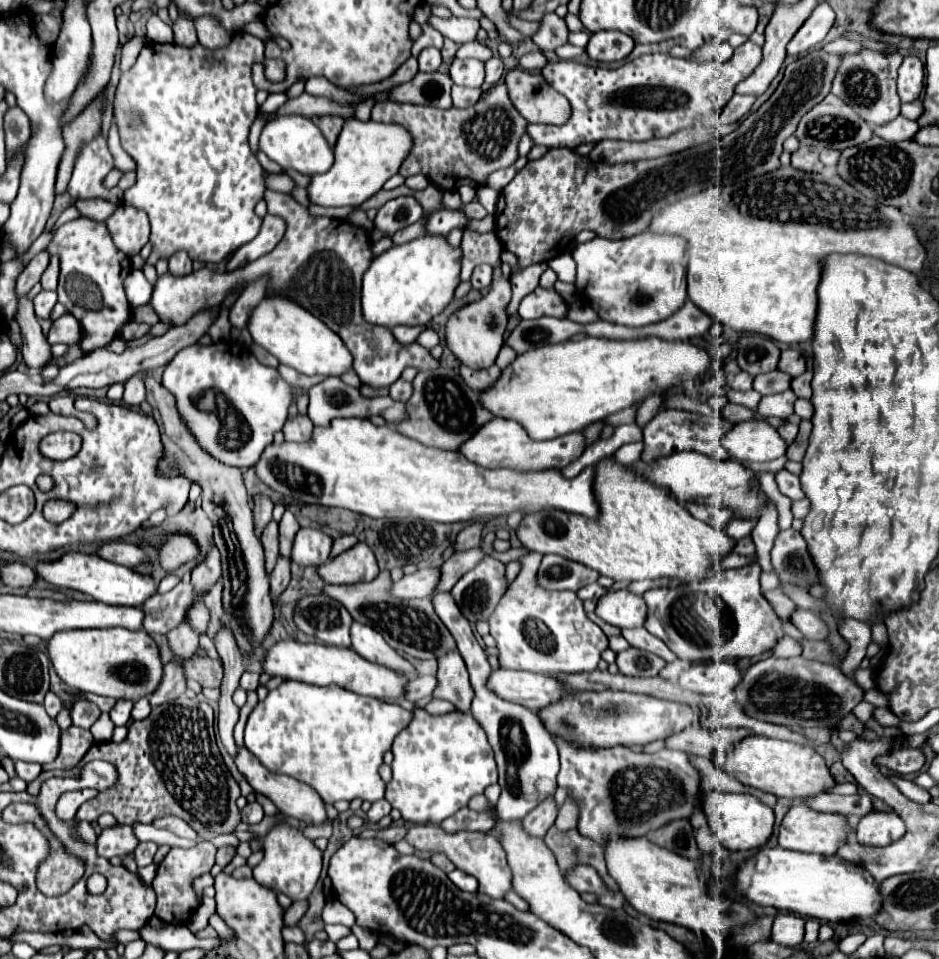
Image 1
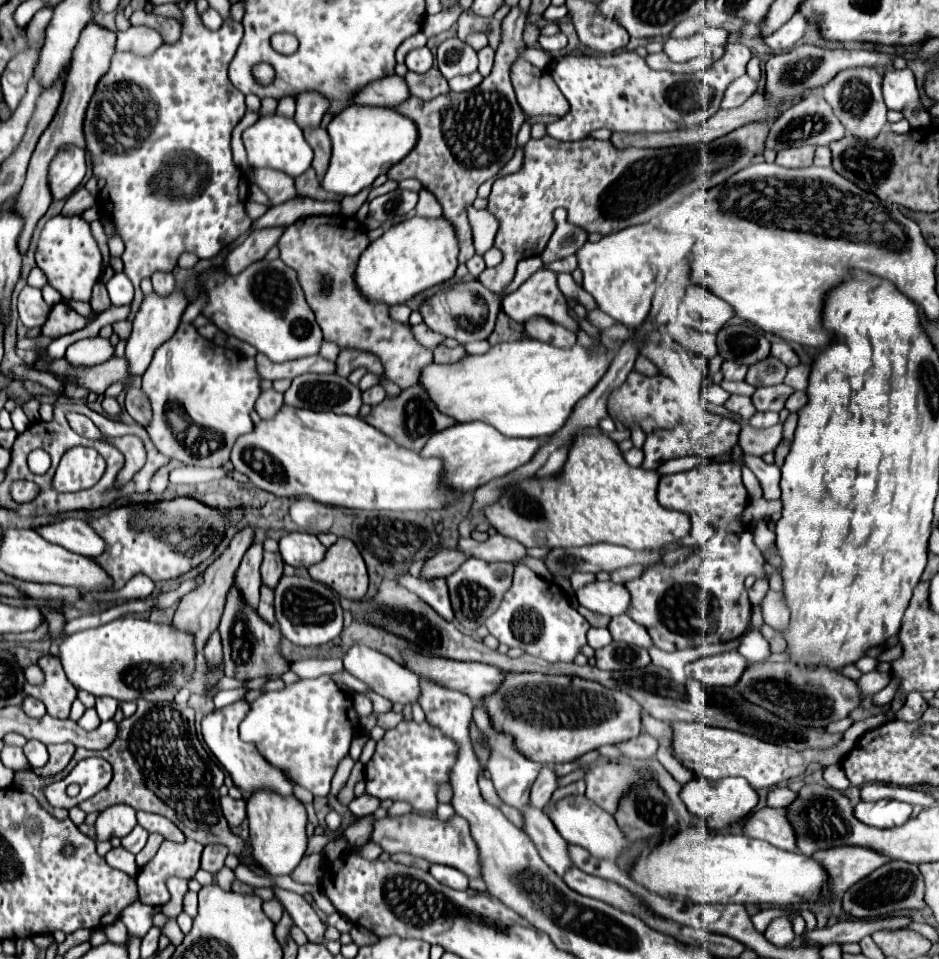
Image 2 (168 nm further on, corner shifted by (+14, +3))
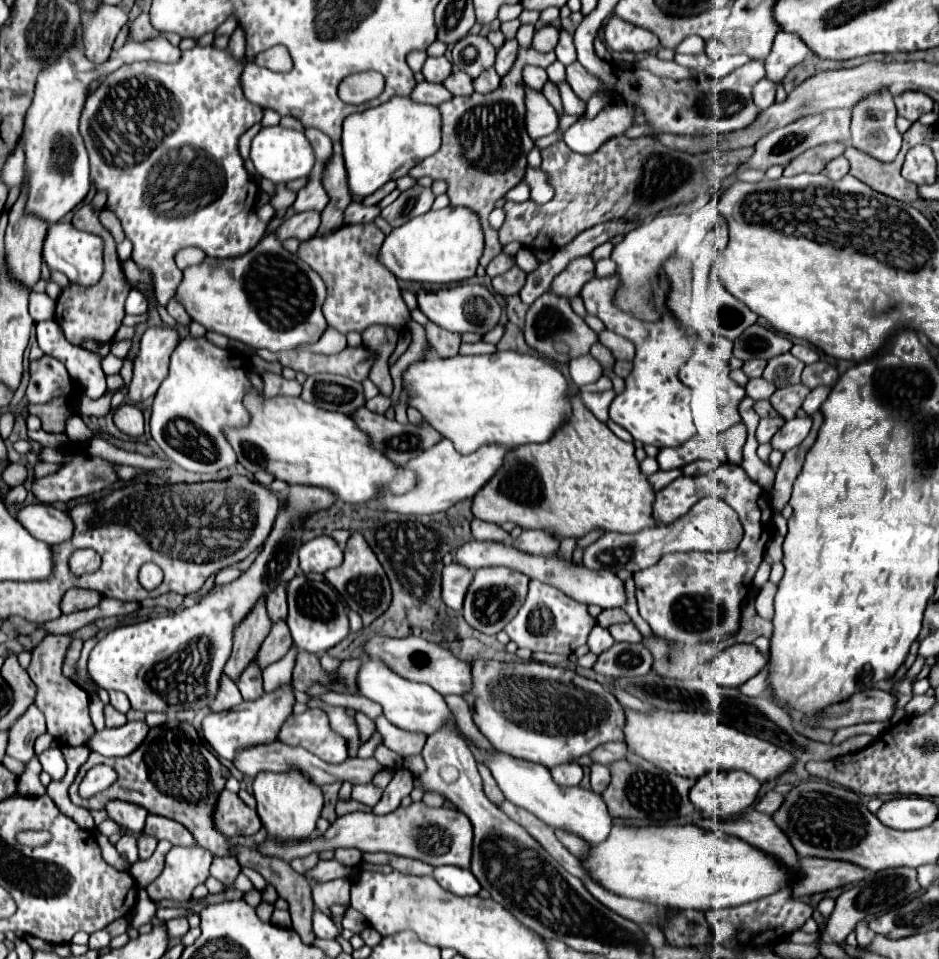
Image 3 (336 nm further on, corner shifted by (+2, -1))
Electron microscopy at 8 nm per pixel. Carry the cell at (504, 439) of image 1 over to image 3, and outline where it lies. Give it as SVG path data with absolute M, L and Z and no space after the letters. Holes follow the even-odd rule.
M442 438L436 446L428 448L428 452L422 452L420 456L412 458L406 466L416 472L418 476L418 486L412 492L406 492L402 496L392 496L384 492L378 500L376 506L382 510L390 512L402 512L402 514L436 514L444 512L456 502L464 498L474 498L484 484L504 466L504 456L508 456L508 450L512 450L506 444L484 444L476 452L462 456L456 452L452 440Z

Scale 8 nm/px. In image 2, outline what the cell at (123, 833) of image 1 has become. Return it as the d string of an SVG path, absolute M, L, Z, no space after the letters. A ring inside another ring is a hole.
M116 804L98 814L96 840L108 840L110 836L126 836L136 826L136 810L126 804Z

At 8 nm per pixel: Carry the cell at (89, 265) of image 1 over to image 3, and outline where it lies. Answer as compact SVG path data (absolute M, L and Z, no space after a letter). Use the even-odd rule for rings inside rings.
M66 222L50 224L48 236L44 240L42 256L44 256L50 270L62 272L72 284L80 284L84 288L98 284L100 276L104 274L102 254L104 254L104 242L100 240L100 236L96 236L92 232L78 230L72 224L66 224Z

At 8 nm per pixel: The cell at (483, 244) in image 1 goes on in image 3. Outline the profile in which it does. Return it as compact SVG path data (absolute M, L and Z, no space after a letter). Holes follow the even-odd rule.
M532 46L518 48L518 58L512 70L502 78L500 88L488 94L454 96L452 100L438 106L442 114L442 146L436 154L416 164L408 174L418 180L430 176L432 180L444 180L448 184L450 206L466 206L478 214L484 230L484 254L480 266L488 266L502 250L498 234L488 224L488 214L494 210L494 202L502 198L524 178L526 156L534 148L532 138L526 132L526 88L522 82L522 70L526 64L550 66L556 60L554 52L534 52Z

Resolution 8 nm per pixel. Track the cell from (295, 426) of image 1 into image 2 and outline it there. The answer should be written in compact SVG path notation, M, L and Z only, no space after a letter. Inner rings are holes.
M272 388L262 390L256 400L256 412L260 414L260 418L272 418L278 412L278 408L282 408L282 404L284 404L284 398L280 392Z

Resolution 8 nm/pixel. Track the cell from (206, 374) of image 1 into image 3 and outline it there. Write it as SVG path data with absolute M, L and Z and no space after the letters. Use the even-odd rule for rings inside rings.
M186 336L180 340L176 350L170 356L168 378L160 384L150 416L150 434L162 452L180 468L190 472L218 472L222 468L230 468L236 464L236 454L224 436L224 428L242 428L248 426L248 410L244 408L244 396L252 390L252 384L246 376L244 368L236 368L234 356L230 350L214 346L210 340Z

